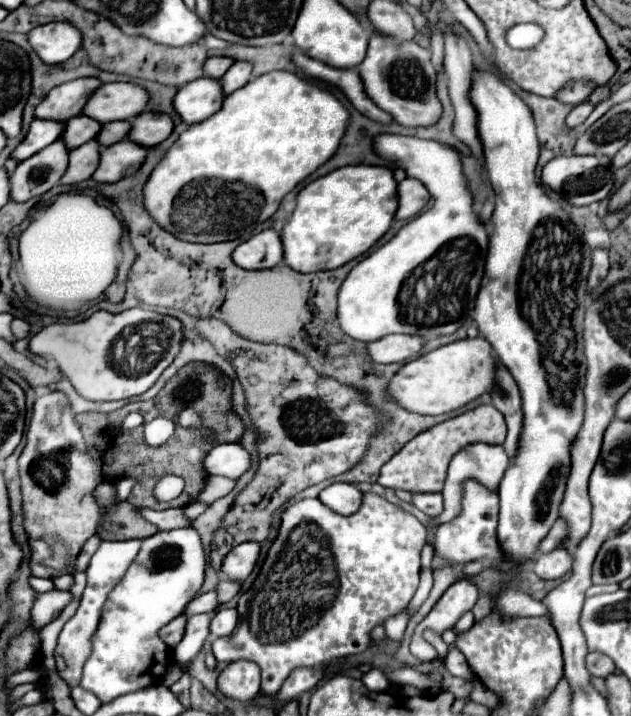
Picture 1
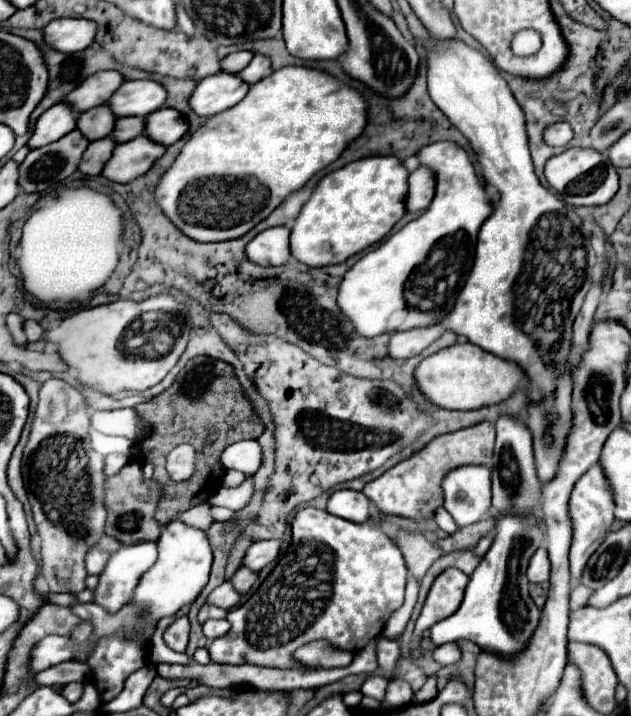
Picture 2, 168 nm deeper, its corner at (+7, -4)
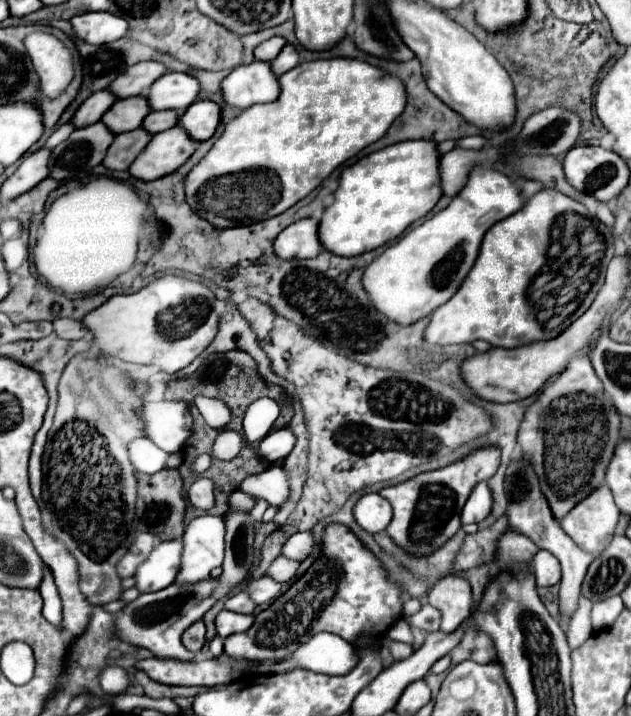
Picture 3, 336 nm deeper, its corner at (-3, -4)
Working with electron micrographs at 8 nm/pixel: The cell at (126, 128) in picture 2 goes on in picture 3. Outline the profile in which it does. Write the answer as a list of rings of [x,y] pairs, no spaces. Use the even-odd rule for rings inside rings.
[[[151,111],[151,113],[147,115],[147,119],[141,123],[141,127],[143,127],[147,133],[155,135],[155,133],[159,133],[159,131],[167,131],[167,129],[175,127],[179,115],[181,115],[181,111],[179,111],[179,113],[177,113],[177,111]]]

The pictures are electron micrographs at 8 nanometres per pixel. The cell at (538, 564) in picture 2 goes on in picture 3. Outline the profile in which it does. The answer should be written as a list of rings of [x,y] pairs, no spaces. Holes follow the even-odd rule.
[[[539,551],[533,561],[533,573],[537,579],[537,587],[549,587],[561,581],[561,567],[557,557],[553,557],[549,551]]]

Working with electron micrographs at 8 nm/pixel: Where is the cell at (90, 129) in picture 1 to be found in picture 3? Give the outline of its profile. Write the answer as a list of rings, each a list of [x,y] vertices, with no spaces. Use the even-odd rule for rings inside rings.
[[[129,97],[129,99],[117,99],[111,109],[101,117],[101,121],[105,123],[105,127],[119,135],[125,131],[133,131],[137,129],[143,119],[149,113],[149,105],[143,97]]]

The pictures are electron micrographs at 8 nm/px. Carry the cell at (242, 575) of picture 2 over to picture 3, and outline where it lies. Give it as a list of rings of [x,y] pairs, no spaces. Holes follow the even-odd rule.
[[[277,557],[269,569],[267,569],[267,575],[273,577],[275,581],[283,583],[283,581],[291,581],[297,573],[297,567],[299,567],[299,561],[287,561],[285,557]]]

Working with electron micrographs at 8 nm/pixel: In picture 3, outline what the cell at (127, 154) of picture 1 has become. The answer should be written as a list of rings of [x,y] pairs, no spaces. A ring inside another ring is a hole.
[[[175,125],[173,129],[151,137],[147,147],[131,163],[129,173],[141,181],[159,179],[179,169],[179,165],[183,165],[183,161],[187,161],[193,151],[195,141],[189,139],[189,135],[179,125]]]

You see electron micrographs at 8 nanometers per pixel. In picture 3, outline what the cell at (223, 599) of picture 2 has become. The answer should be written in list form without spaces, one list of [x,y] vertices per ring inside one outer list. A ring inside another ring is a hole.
[[[261,577],[245,583],[245,591],[255,605],[269,605],[271,601],[275,601],[281,595],[281,587],[283,585],[273,581],[271,577]]]

